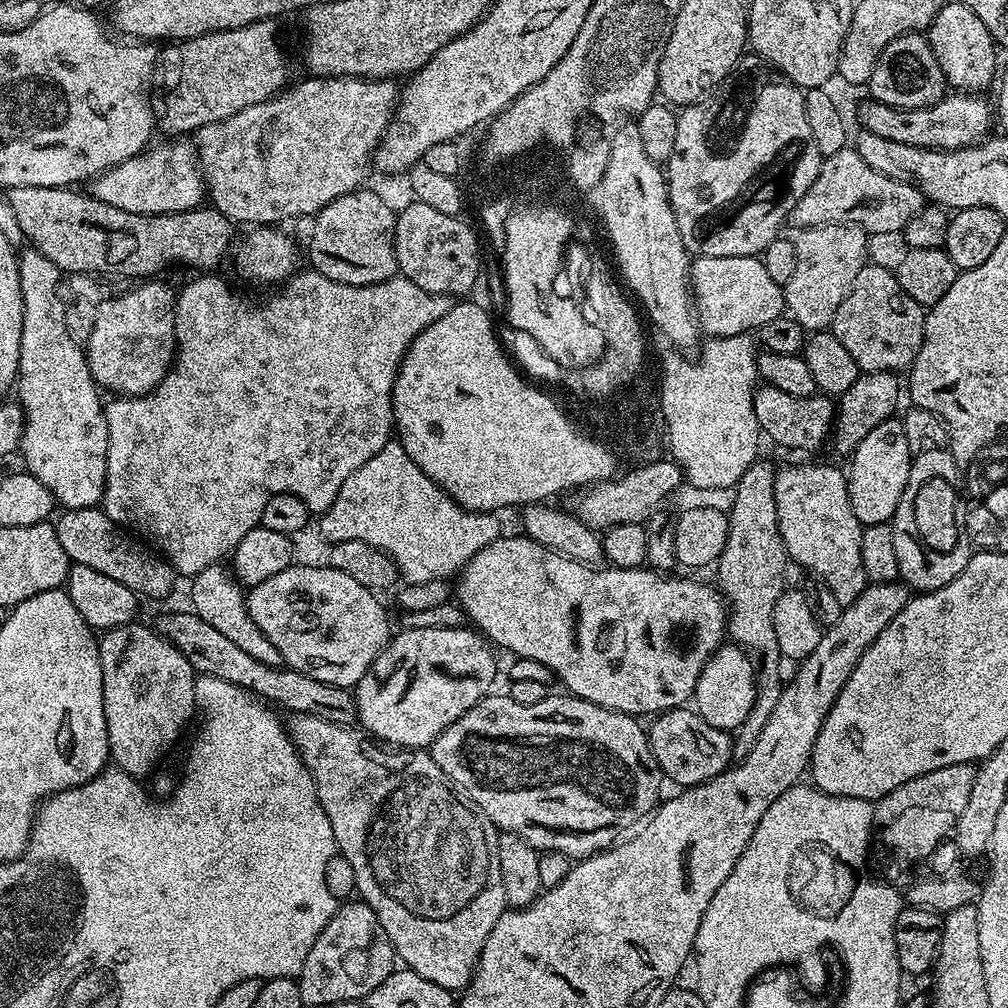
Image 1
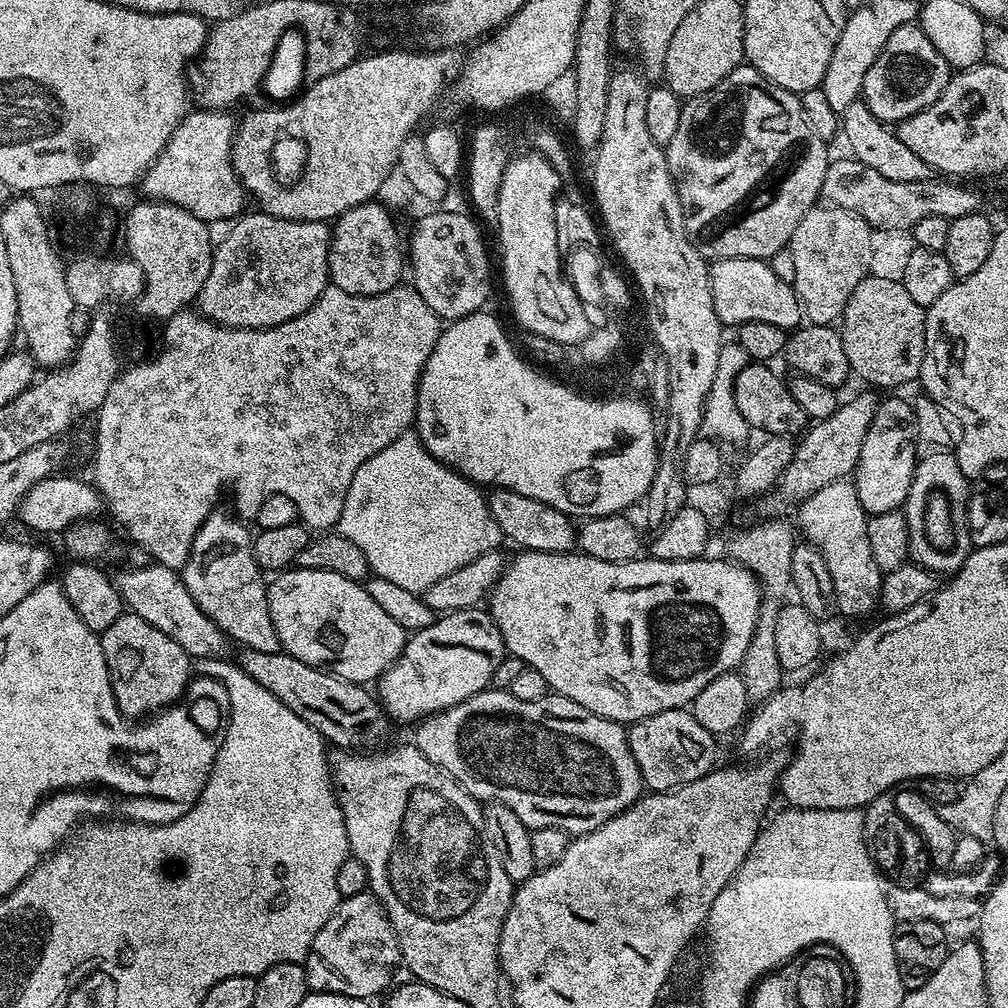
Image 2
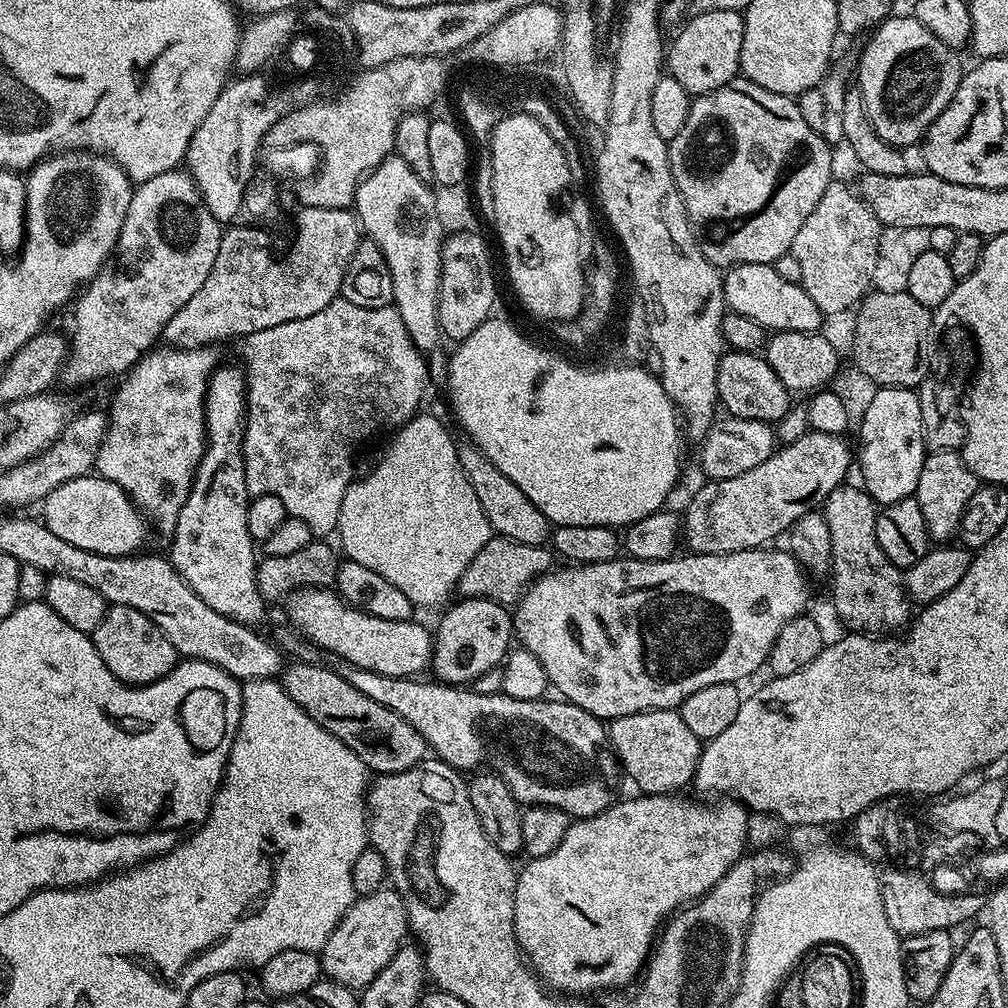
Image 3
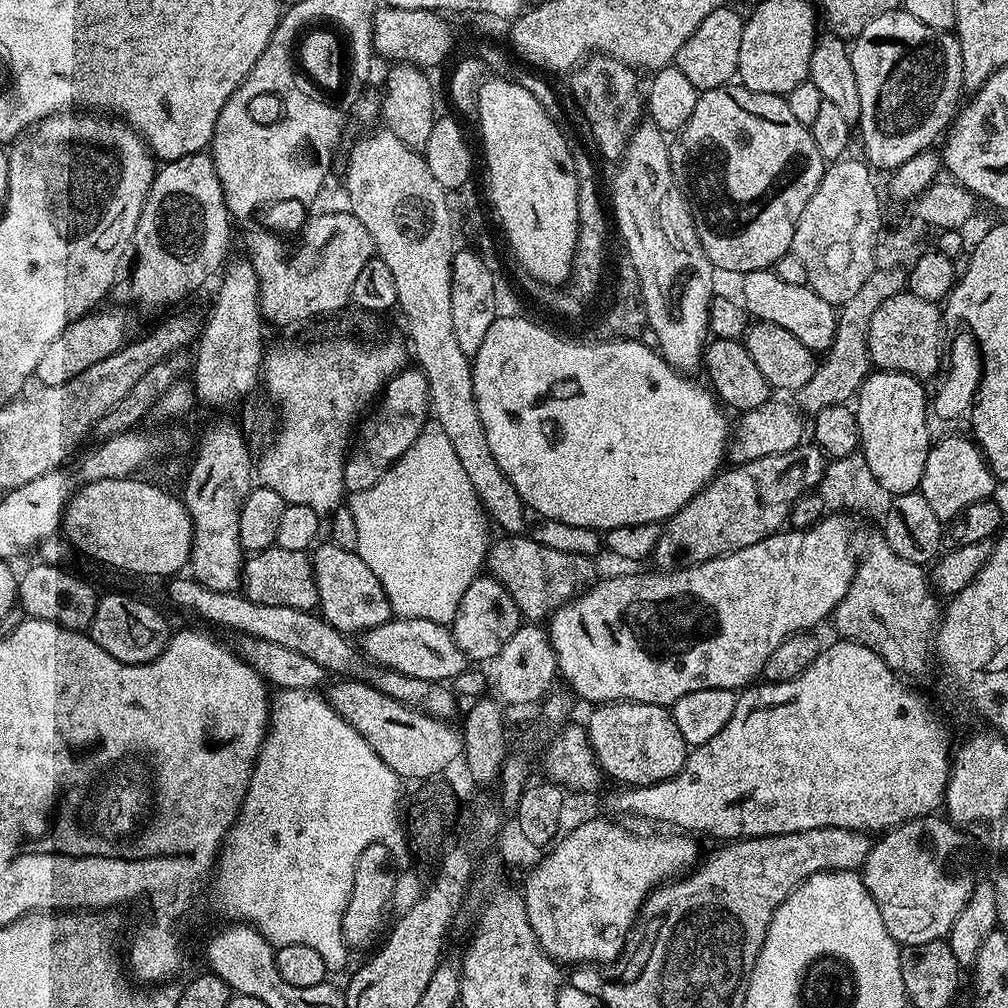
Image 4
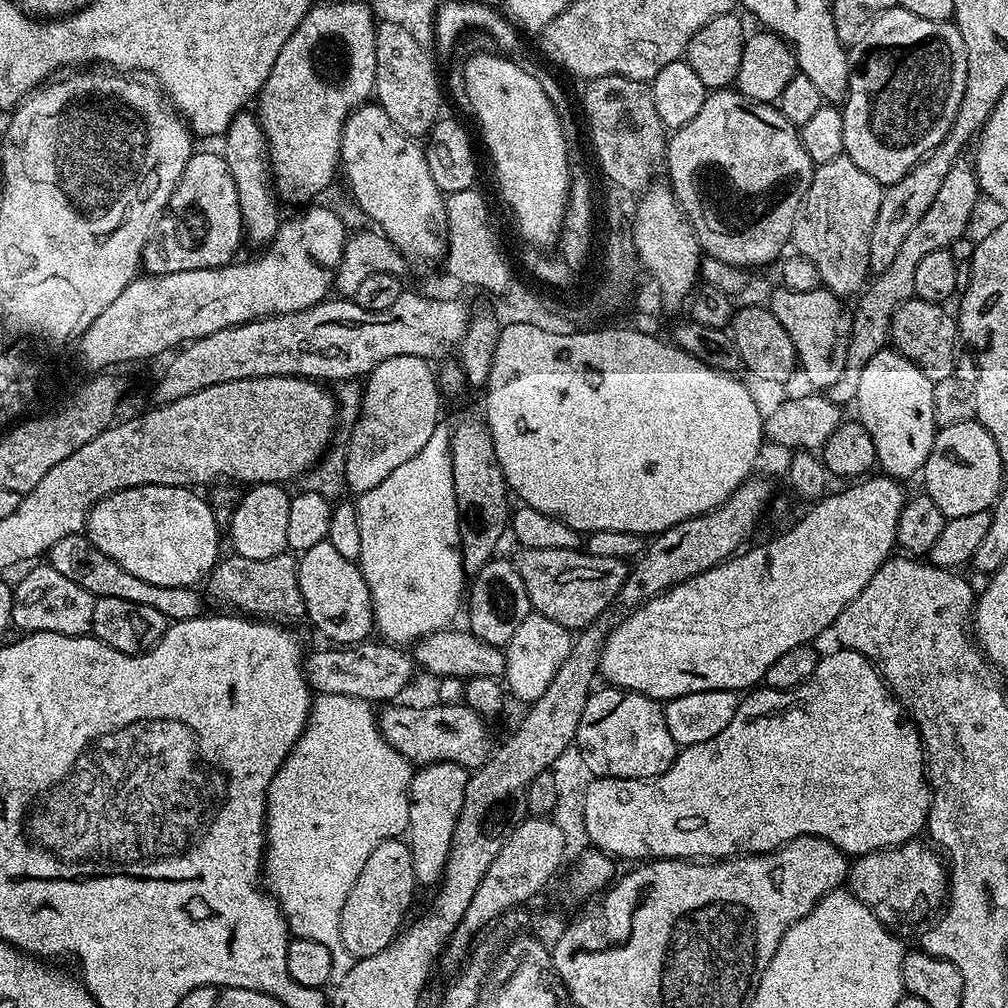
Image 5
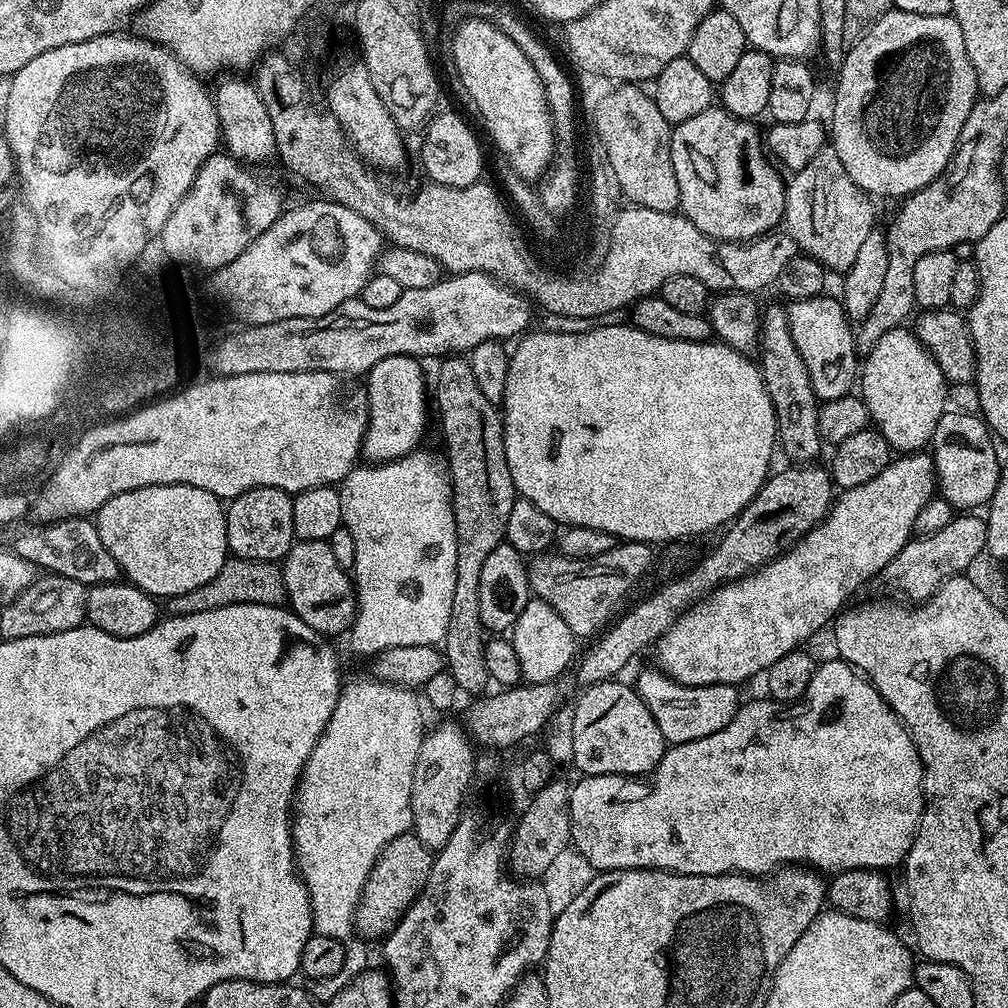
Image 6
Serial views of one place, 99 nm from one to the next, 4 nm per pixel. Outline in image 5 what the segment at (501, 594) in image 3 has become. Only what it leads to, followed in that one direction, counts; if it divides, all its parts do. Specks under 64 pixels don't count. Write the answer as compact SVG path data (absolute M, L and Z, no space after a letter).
M520 548L518 554L520 557L515 557L514 563L518 574L522 574L522 582L526 586L526 594L530 598L532 603L533 612L541 612L546 618L550 618L550 622L558 622L558 626L567 628L569 630L579 630L586 627L588 624L593 624L599 616L605 615L609 611L608 607L611 604L615 605L617 603L622 586L626 582L630 568L627 563L618 558L594 558L586 550L577 550L575 548L567 548L566 550L530 550L529 548Z

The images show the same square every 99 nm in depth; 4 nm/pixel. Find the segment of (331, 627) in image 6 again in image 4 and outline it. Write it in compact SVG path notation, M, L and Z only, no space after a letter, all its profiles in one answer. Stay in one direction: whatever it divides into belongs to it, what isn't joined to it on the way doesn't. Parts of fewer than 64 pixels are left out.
M333 542L324 543L317 543L311 553L320 599L318 612L324 621L339 632L363 634L374 626L382 626L387 620L393 619L394 613L386 598L386 590L382 590L382 582L374 578L374 570L362 562L356 551L342 549Z

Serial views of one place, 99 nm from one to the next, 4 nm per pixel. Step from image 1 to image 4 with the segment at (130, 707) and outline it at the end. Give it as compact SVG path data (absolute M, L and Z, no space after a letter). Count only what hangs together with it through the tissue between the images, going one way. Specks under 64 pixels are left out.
M108 592L100 596L90 635L102 650L106 650L106 654L110 654L110 658L118 658L118 662L123 664L149 664L163 654L170 639L163 614L154 605L124 592Z

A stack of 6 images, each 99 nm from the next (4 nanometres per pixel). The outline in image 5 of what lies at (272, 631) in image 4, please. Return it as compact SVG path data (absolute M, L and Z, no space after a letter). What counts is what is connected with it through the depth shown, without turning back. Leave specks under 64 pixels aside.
M87 535L67 536L54 542L54 546L46 554L46 560L54 570L58 570L58 574L70 578L70 582L78 582L82 590L86 590L94 597L123 598L126 602L138 602L142 606L158 610L158 614L162 614L170 622L205 615L205 597L200 597L195 587L154 586L154 582L142 582L142 578L134 578L130 570L122 570L122 566L118 566L114 558L106 558L106 554L98 550L98 546L89 542Z

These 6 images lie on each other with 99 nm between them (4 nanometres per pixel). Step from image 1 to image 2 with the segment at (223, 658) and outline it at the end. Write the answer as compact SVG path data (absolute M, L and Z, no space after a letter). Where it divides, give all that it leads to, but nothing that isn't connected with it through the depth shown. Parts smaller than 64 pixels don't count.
M240 648L238 654L240 669L250 674L250 678L257 680L266 690L270 690L270 694L274 694L278 702L283 702L287 708L294 710L294 714L298 714L302 722L314 726L314 730L320 733L329 745L336 744L332 746L340 750L372 750L375 749L372 748L375 744L380 744L387 738L390 717L381 708L379 699L373 693L372 696L368 693L369 689L365 685L343 680L334 674L323 672L321 668L306 666L306 662L298 662L298 658L283 650L274 654L262 654L262 650Z

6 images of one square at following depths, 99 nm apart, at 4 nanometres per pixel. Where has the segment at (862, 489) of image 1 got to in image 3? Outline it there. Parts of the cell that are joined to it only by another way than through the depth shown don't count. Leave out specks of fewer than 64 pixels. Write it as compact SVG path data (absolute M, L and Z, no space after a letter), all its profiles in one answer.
M910 388L875 389L876 393L868 400L864 408L864 417L860 420L860 452L858 448L858 468L864 491L872 495L877 505L898 502L902 498L913 495L918 486L918 474L922 474L926 449L924 447L924 431L922 430L922 406L918 406L918 394Z

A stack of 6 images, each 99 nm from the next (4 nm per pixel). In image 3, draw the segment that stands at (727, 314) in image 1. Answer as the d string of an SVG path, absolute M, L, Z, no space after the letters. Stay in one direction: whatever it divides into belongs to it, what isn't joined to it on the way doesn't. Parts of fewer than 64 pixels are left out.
M734 264L723 273L724 302L731 311L746 314L746 318L754 318L754 322L761 324L764 329L772 332L820 332L822 314L818 306L806 294L800 283L786 282L786 278L778 275L778 270L771 264Z

